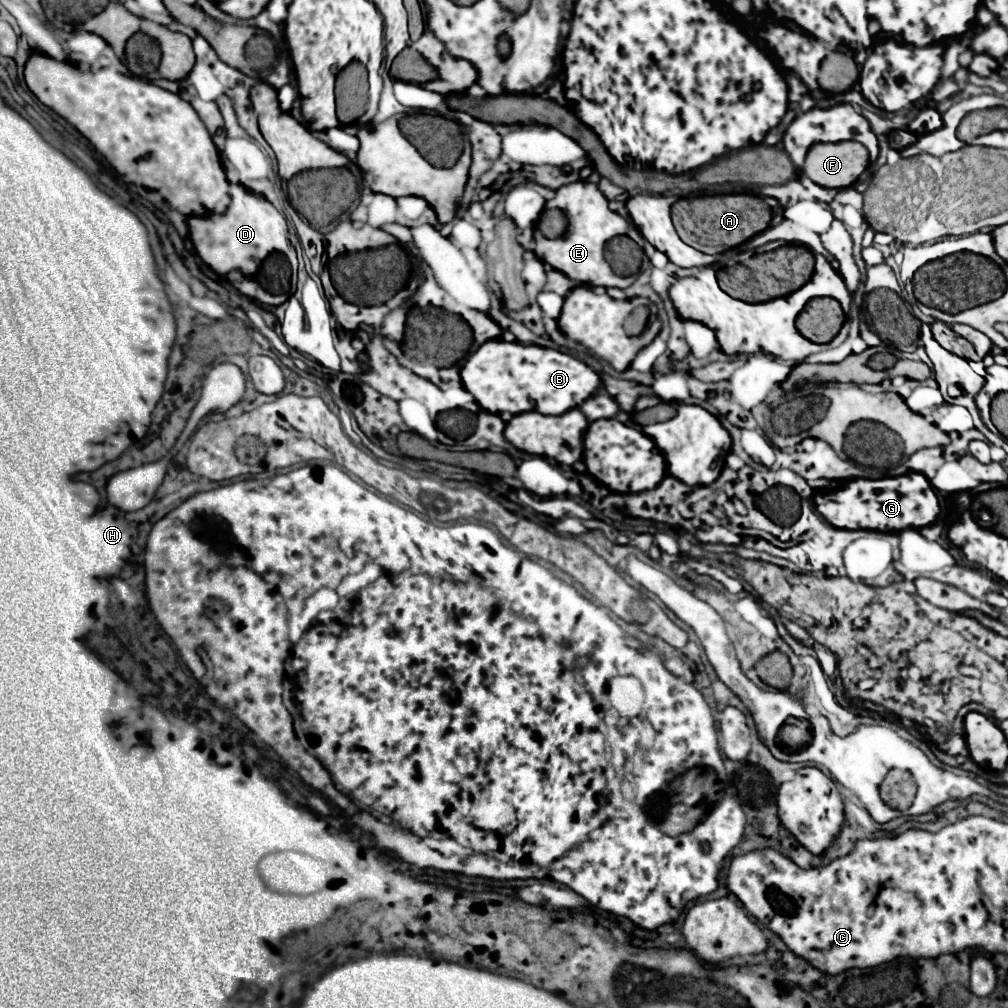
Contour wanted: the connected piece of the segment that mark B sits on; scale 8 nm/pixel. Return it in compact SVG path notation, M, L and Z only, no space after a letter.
M504 340L484 342L460 368L460 380L462 380L464 388L474 396L476 404L482 410L492 412L492 414L500 414L500 412L522 414L522 412L536 410L540 414L558 416L558 414L568 412L570 408L580 406L600 386L600 376L590 366L586 366L584 362L580 362L568 354L562 354L562 352L550 350L550 348L542 348L542 346L522 346L518 342L504 342Z

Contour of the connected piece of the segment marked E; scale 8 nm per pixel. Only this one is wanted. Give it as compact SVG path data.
M572 182L566 186L560 186L556 190L556 196L546 202L546 208L560 208L566 212L570 220L570 228L566 236L560 236L556 240L544 238L539 230L534 232L534 254L550 264L554 270L562 272L570 280L592 284L592 286L602 286L602 288L628 288L632 280L624 280L622 276L616 276L608 262L604 260L604 244L614 238L614 236L632 236L636 242L646 242L640 232L634 228L632 222L622 218L620 214L612 212L608 208L608 200L604 194L598 190L596 184L592 182Z

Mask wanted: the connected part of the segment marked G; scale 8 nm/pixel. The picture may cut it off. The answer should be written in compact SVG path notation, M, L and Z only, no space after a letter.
M918 472L896 476L896 478L852 478L844 480L838 488L818 490L812 496L816 512L824 518L824 522L834 528L850 528L850 530L880 530L880 532L900 532L904 528L924 528L932 524L940 512L938 498L924 476Z

